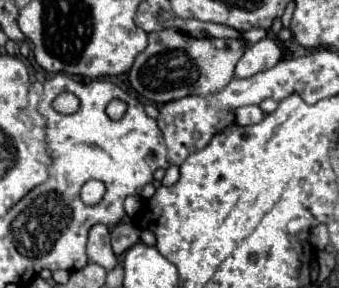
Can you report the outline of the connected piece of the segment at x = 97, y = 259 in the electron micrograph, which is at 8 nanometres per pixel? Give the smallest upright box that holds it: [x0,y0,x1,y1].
[87,225,117,271]

